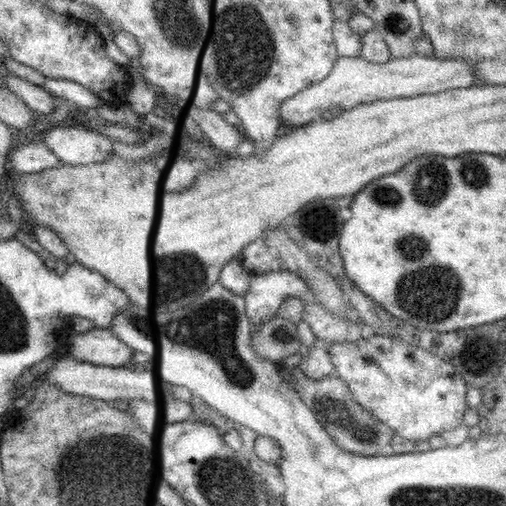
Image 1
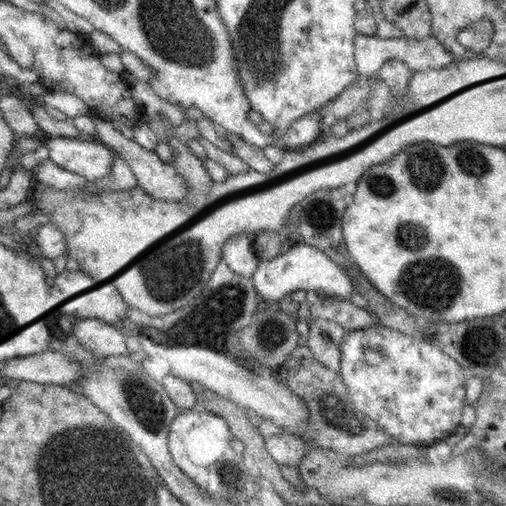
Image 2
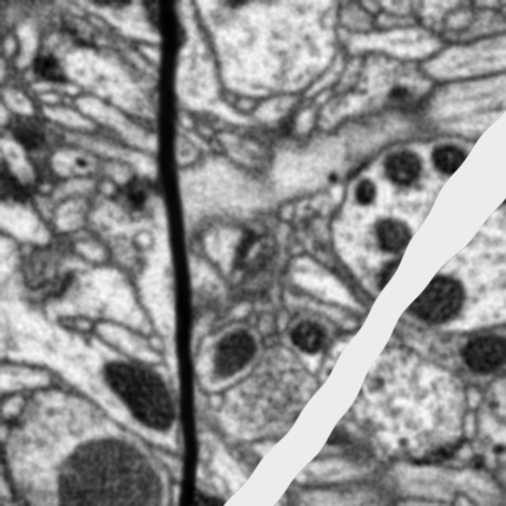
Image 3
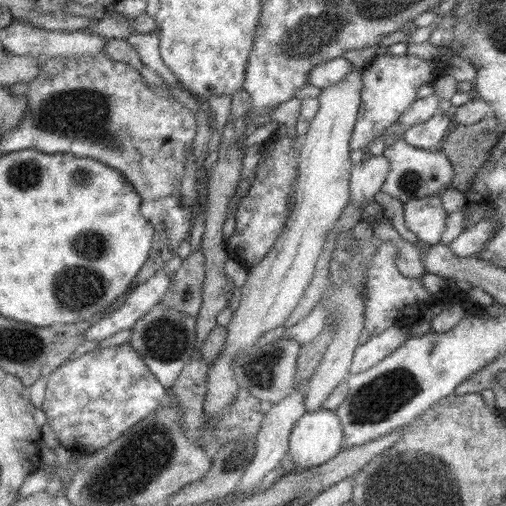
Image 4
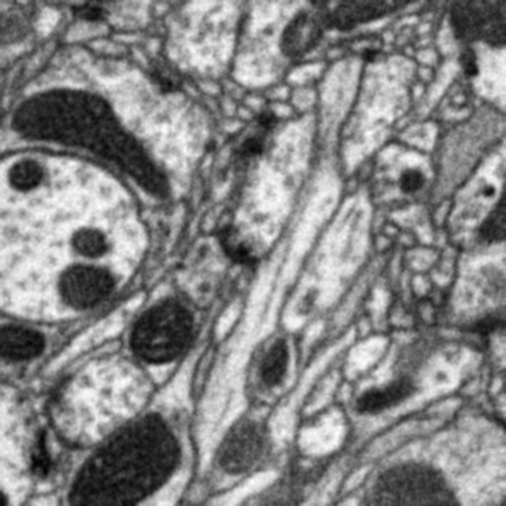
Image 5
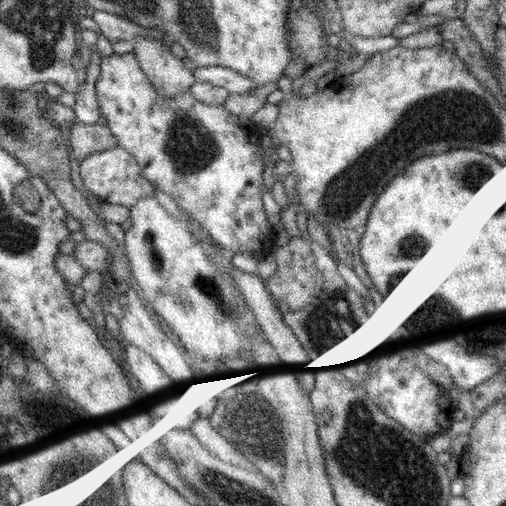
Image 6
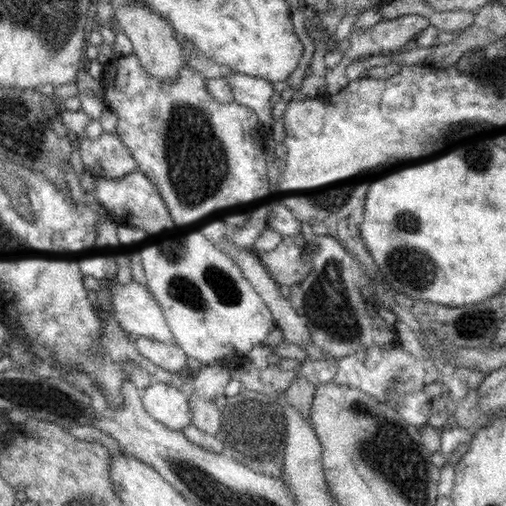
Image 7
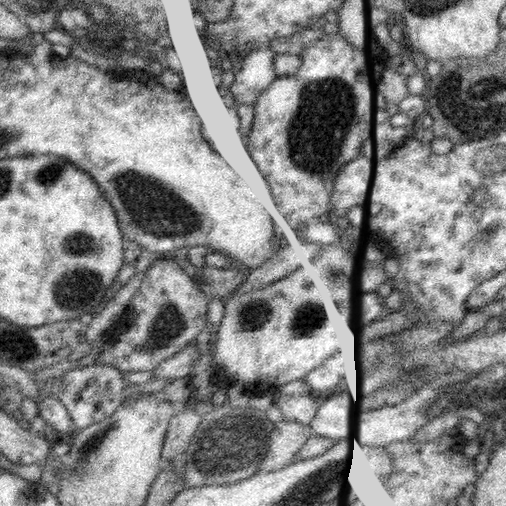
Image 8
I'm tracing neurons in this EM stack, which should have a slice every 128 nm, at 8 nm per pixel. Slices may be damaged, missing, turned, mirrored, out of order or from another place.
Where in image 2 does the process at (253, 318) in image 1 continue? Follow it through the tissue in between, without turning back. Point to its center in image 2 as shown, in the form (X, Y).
(302, 268)

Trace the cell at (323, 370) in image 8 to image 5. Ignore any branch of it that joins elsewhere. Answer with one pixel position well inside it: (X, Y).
(360, 358)

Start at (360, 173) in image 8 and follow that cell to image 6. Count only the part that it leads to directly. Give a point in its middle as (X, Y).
(110, 174)

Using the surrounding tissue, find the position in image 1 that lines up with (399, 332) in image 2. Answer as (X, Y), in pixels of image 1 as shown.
(395, 339)

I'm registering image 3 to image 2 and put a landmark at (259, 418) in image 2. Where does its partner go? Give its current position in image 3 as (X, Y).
(237, 417)

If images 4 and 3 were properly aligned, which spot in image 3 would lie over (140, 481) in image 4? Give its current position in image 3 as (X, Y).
(369, 490)

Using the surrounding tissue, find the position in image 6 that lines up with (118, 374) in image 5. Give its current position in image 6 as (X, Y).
(388, 365)

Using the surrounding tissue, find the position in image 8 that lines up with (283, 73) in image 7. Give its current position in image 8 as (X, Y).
(232, 53)

